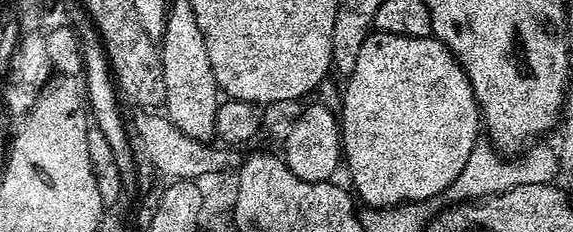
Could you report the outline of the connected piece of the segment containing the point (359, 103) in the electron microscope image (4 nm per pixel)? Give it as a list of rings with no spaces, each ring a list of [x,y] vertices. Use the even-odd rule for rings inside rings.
[[[371,33],[363,41],[363,49],[359,49],[359,61],[355,61],[355,69],[347,76],[345,87],[345,100],[339,110],[339,126],[341,128],[341,145],[343,148],[343,163],[349,166],[349,175],[357,186],[356,198],[362,199],[365,205],[373,209],[388,209],[403,203],[419,203],[433,201],[437,194],[448,192],[449,187],[459,177],[463,165],[467,165],[467,157],[478,146],[477,123],[479,127],[479,108],[477,99],[473,95],[473,86],[460,63],[449,50],[437,39],[412,39],[411,37],[399,37],[398,35],[382,35]]]

